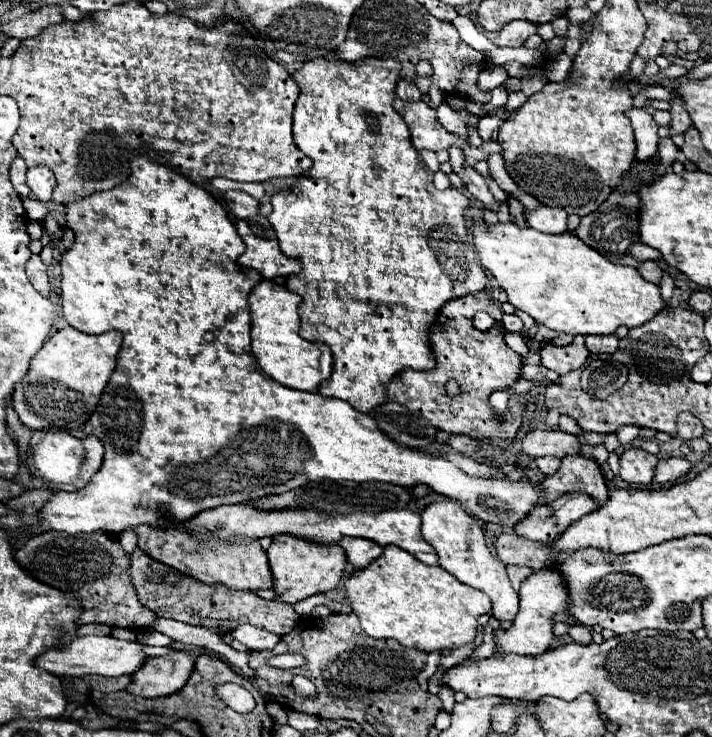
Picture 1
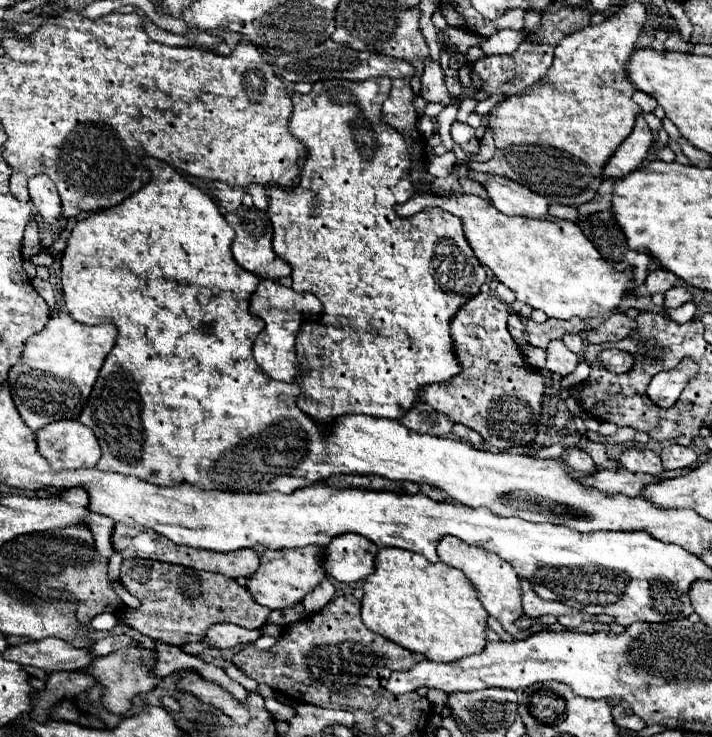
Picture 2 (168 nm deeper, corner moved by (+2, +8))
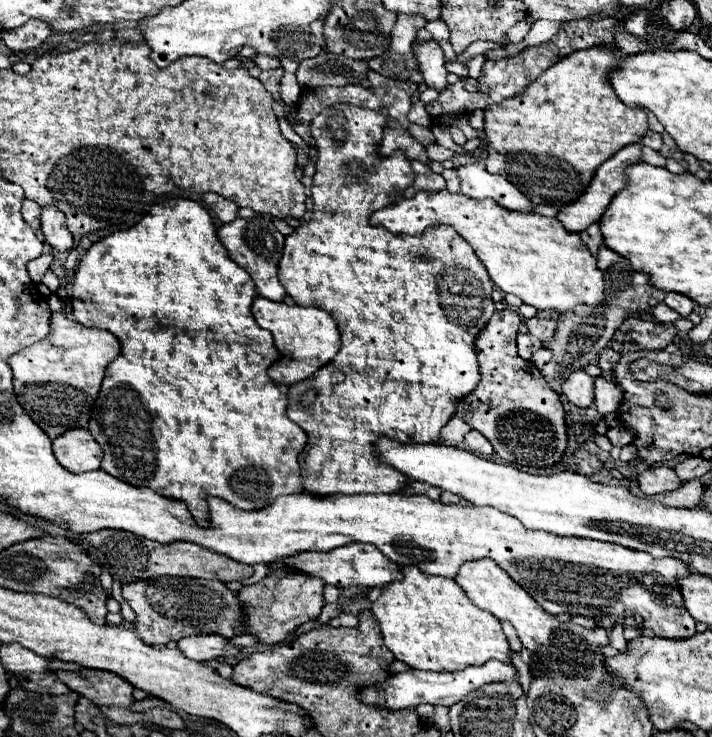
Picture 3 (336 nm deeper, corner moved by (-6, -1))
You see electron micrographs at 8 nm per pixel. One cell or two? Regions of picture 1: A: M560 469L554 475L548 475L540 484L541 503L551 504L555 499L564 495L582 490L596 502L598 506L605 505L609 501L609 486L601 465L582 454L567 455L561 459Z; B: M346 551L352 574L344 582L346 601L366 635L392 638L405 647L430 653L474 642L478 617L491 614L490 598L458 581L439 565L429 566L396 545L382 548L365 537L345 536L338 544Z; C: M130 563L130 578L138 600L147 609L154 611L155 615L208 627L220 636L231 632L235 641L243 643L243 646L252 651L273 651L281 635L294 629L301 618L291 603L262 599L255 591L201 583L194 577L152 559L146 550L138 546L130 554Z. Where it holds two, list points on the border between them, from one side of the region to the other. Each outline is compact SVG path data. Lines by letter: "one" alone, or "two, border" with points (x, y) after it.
A: one
B: two, border (384, 548), (378, 556), (365, 566), (351, 569)
C: two, border (230, 631), (239, 624), (250, 623), (255, 626), (262, 626), (280, 636)

